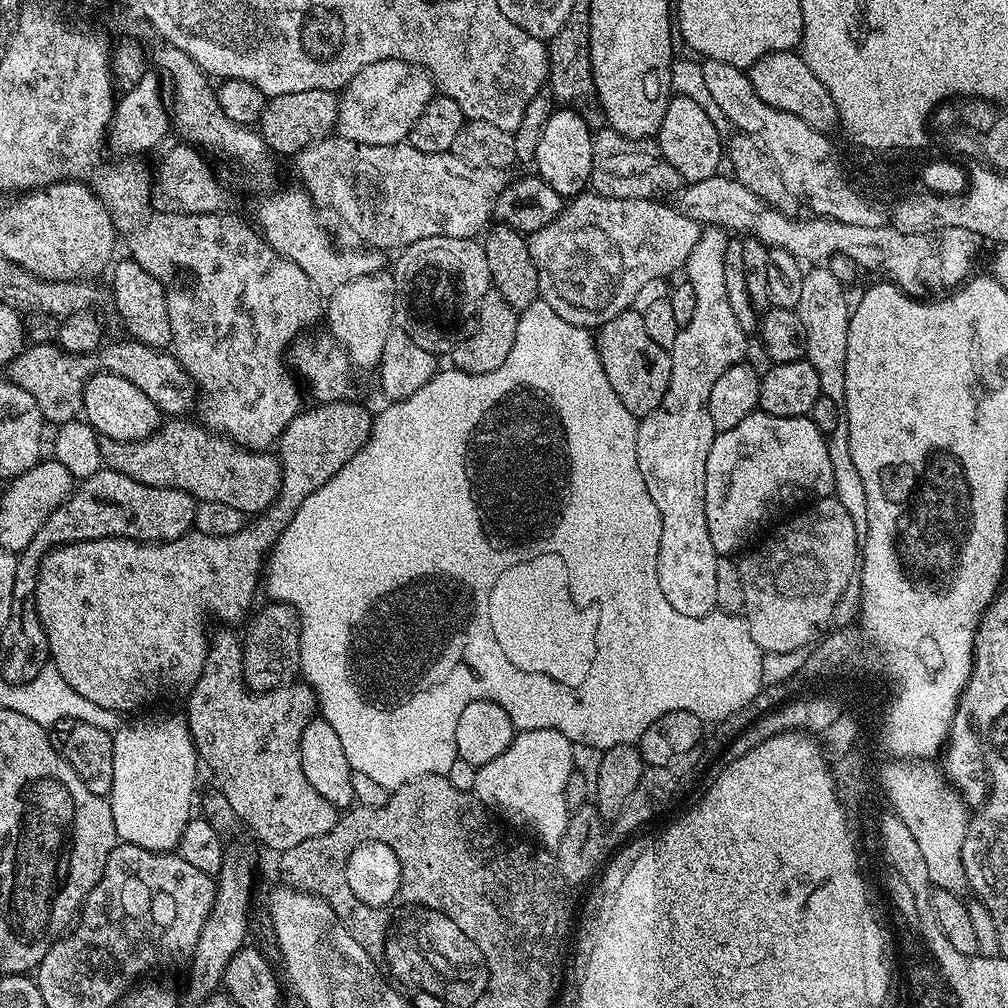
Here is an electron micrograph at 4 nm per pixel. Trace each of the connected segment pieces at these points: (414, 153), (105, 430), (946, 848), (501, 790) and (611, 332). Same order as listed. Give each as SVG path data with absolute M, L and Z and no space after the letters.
M335 134L324 137L311 144L310 147L302 149L298 154L300 160L300 176L303 187L315 204L321 209L329 208L336 215L336 220L353 236L356 240L361 240L361 245L367 246L372 250L389 250L388 248L403 249L405 244L413 244L422 238L430 238L431 236L445 236L446 238L466 238L471 240L479 237L481 233L489 227L490 221L493 219L492 203L496 201L496 196L503 190L506 183L505 173L498 168L475 168L466 162L462 162L462 158L458 158L453 152L439 152L438 154L426 154L422 150L414 150L414 146L410 146L407 142L403 144L391 144L390 146L370 146L369 144L359 144L358 142L350 142L350 138L342 138Z
M103 370L86 382L82 416L100 436L115 440L145 440L153 436L162 423L160 407L150 402L134 382L126 382L126 378Z
M892 758L882 766L878 780L882 783L884 796L891 808L891 813L900 818L916 839L922 856L926 861L926 870L933 887L945 889L947 892L962 896L967 893L968 879L961 862L962 845L969 829L971 808L965 803L963 796L952 784L948 783L941 769L931 771L923 761L915 758Z
M558 730L517 731L502 754L477 767L476 799L501 821L509 820L516 828L528 827L545 849L555 850L562 842L570 815L566 806L566 782L570 782L574 770L572 747L572 741Z
M629 310L610 318L610 322L600 325L594 339L602 370L610 386L614 386L614 394L618 394L622 406L637 418L650 415L670 386L672 358L669 349L658 346L658 342L650 338L643 311Z

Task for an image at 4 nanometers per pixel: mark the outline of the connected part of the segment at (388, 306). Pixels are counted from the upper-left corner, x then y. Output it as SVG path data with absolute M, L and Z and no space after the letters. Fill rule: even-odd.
M384 270L371 272L362 278L354 278L346 282L346 286L338 286L338 290L334 290L326 300L326 320L328 316L329 324L327 327L331 335L348 351L357 369L375 369L379 365L382 346L386 346L386 338L394 331L395 315L394 278Z

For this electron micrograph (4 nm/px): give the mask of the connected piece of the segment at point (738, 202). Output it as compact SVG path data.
M717 174L693 184L685 183L675 193L674 206L686 214L686 218L694 218L701 226L719 226L732 234L748 232L744 234L751 234L769 248L786 250L801 262L827 262L836 254L846 254L857 269L881 272L884 275L881 277L887 278L913 298L928 298L961 287L969 279L973 271L972 263L982 245L982 238L978 234L957 228L906 234L891 226L846 226L837 220L823 218L795 220L795 215L772 208L765 200L758 198L758 194L750 194L742 182L728 174Z

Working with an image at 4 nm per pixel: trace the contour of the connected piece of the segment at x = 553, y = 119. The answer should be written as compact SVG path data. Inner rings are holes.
M557 107L550 114L538 141L534 161L535 175L541 176L559 196L571 198L581 195L592 179L592 138L594 132L588 123L572 108Z

